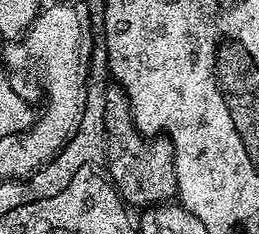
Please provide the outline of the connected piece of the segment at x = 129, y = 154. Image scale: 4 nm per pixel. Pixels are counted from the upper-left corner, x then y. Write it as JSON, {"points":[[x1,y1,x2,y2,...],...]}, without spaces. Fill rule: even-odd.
{"points":[[109,86,104,92,105,98,105,114,103,115,103,134,105,137,105,167,106,175,109,177,112,184,115,185,115,191,119,193,119,199,123,201,124,205,130,206,132,209,139,208,138,210,146,210,154,208,160,204,166,204,176,199,179,187,177,186,177,170,175,169,175,151,171,145,170,140,166,136,160,134,158,136,145,136,140,132,138,126,135,125,135,119,131,113,131,107,129,106,129,98,123,93,122,88,118,86]]}

